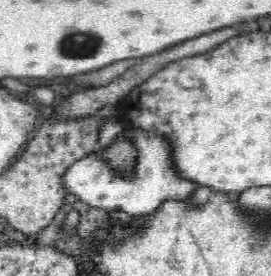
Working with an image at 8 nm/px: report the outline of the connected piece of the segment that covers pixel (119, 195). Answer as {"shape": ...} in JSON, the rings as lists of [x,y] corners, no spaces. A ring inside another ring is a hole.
{"shape":[[[128,127],[127,136],[137,152],[138,160],[134,166],[134,177],[126,179],[117,176],[103,158],[94,152],[81,158],[67,170],[62,184],[66,187],[66,191],[77,196],[78,201],[104,209],[108,214],[110,211],[122,210],[131,216],[138,216],[149,215],[164,201],[184,199],[198,187],[196,181],[178,175],[172,157],[172,145],[164,133]]]}

